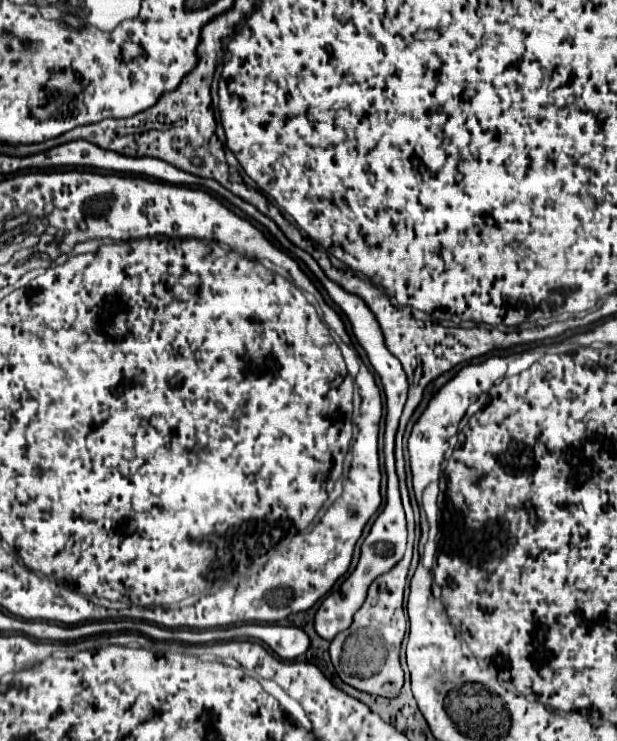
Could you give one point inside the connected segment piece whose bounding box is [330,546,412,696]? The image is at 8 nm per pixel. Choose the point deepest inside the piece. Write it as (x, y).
(367, 655)

